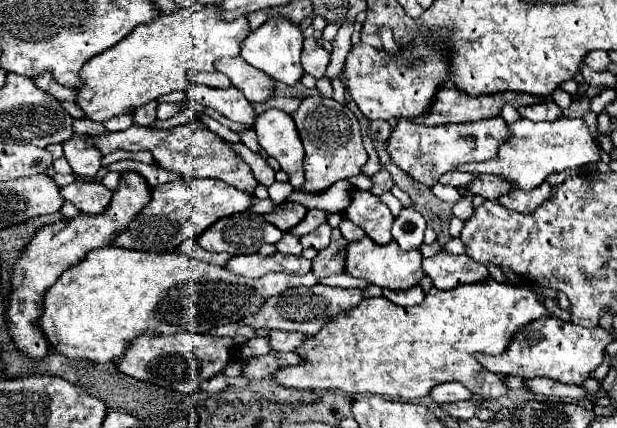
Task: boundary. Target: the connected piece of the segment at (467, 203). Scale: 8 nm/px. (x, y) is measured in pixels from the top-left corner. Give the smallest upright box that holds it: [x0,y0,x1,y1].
[453,192,473,220]

